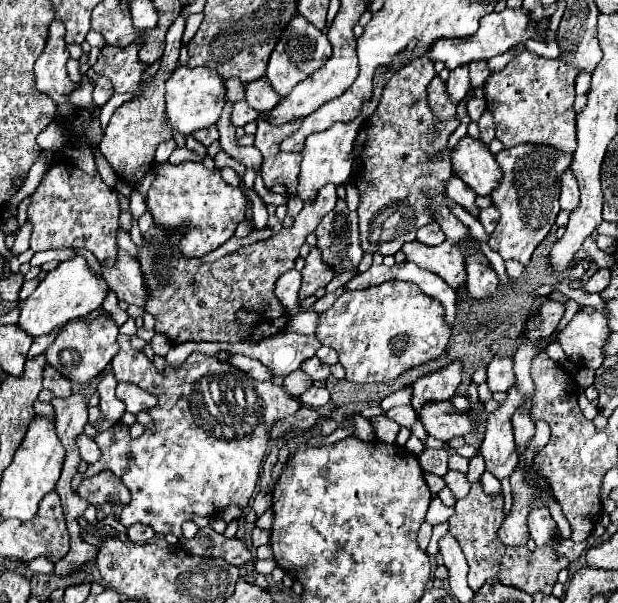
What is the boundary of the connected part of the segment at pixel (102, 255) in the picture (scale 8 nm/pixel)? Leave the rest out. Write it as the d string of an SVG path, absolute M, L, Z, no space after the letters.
M56 163L42 179L40 187L32 193L28 207L28 221L32 223L30 249L48 251L60 247L84 247L96 255L98 261L112 265L116 261L116 231L118 231L120 199L98 173L88 175L78 167Z

